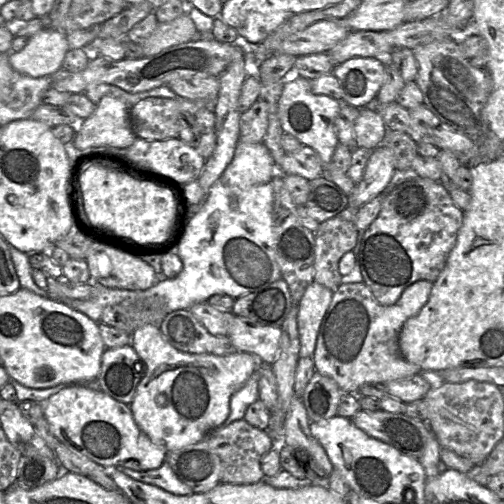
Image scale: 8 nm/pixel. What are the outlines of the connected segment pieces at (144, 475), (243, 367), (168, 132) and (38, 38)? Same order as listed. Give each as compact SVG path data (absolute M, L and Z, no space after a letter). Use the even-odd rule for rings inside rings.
M164 463L156 469L136 471L124 466L117 466L125 475L143 483L151 484L175 495L190 495L194 491L182 482L173 472L169 463Z
M152 324L135 330L131 335L131 345L144 364L144 375L129 404L133 418L150 440L163 446L167 452L199 443L209 432L220 427L229 416L232 395L262 365L254 355L242 351L224 356L179 351L163 337L159 327Z
M148 97L130 108L131 128L145 140L165 140L178 138L179 119L184 113L192 116L201 108L213 110L215 100L188 100L176 98Z
M44 27L28 38L19 52L9 52L10 66L20 74L33 78L50 77L61 68L69 50L66 33Z

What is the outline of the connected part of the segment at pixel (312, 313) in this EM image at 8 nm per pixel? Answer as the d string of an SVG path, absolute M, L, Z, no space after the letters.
M313 281L298 304L299 358L313 357L317 336L334 292Z

